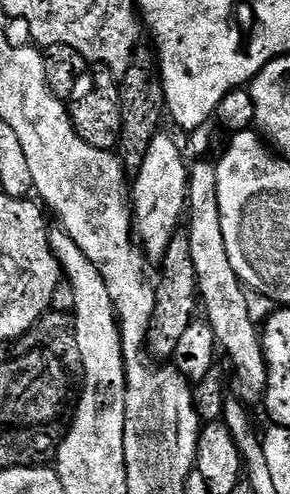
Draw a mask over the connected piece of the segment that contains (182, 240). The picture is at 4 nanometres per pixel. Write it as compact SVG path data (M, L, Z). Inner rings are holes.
M175 233L160 266L162 266L162 279L157 279L154 288L154 315L150 321L150 330L146 334L146 345L151 355L159 354L162 360L170 360L176 352L176 344L180 344L180 336L184 336L184 328L188 328L191 322L195 321L194 309L198 310L200 306L189 233Z

